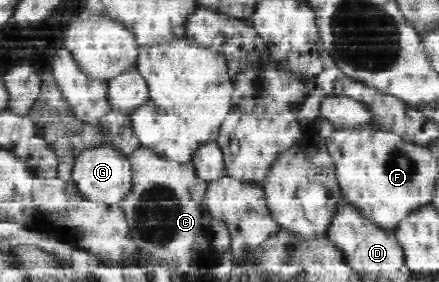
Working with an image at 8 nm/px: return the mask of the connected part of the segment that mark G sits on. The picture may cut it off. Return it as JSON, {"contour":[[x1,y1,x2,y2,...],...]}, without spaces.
{"contour":[[100,144,85,149,74,160,73,183,88,200,107,206,121,206,133,185,133,172,129,156,116,149,114,144]]}

